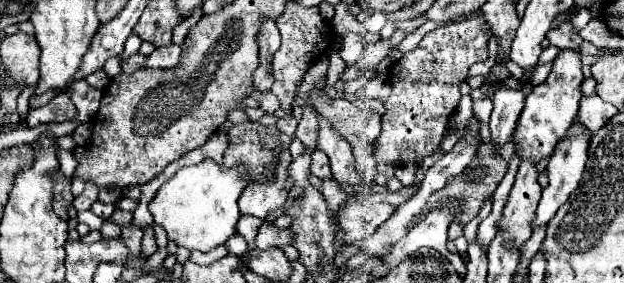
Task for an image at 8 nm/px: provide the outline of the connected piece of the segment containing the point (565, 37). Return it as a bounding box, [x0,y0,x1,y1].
[547,21,583,53]

